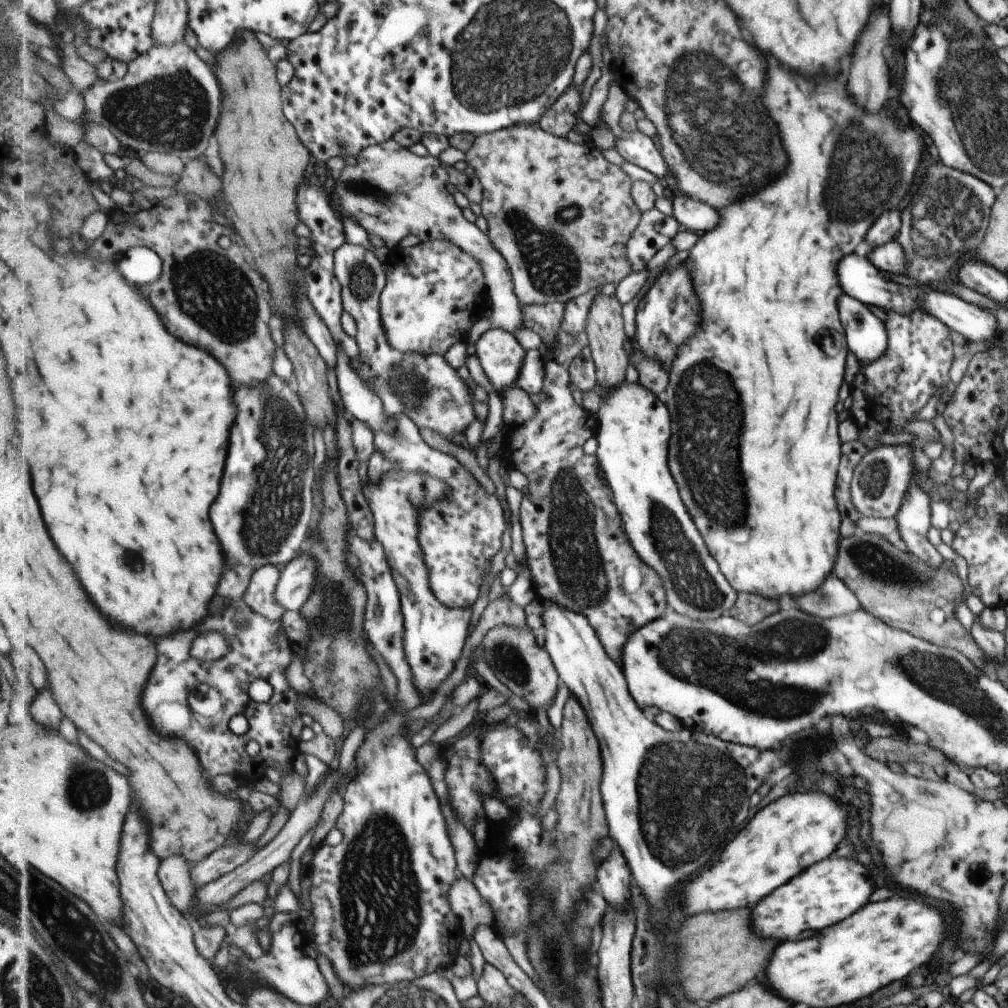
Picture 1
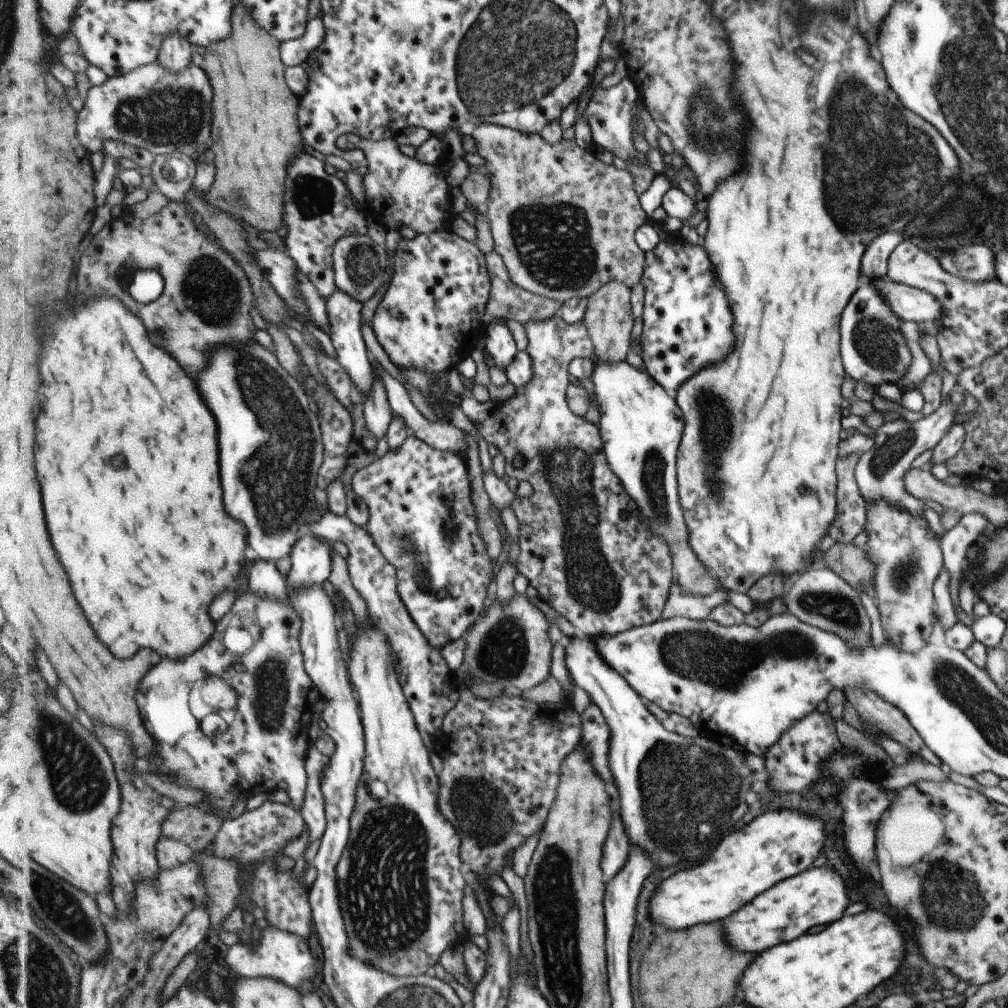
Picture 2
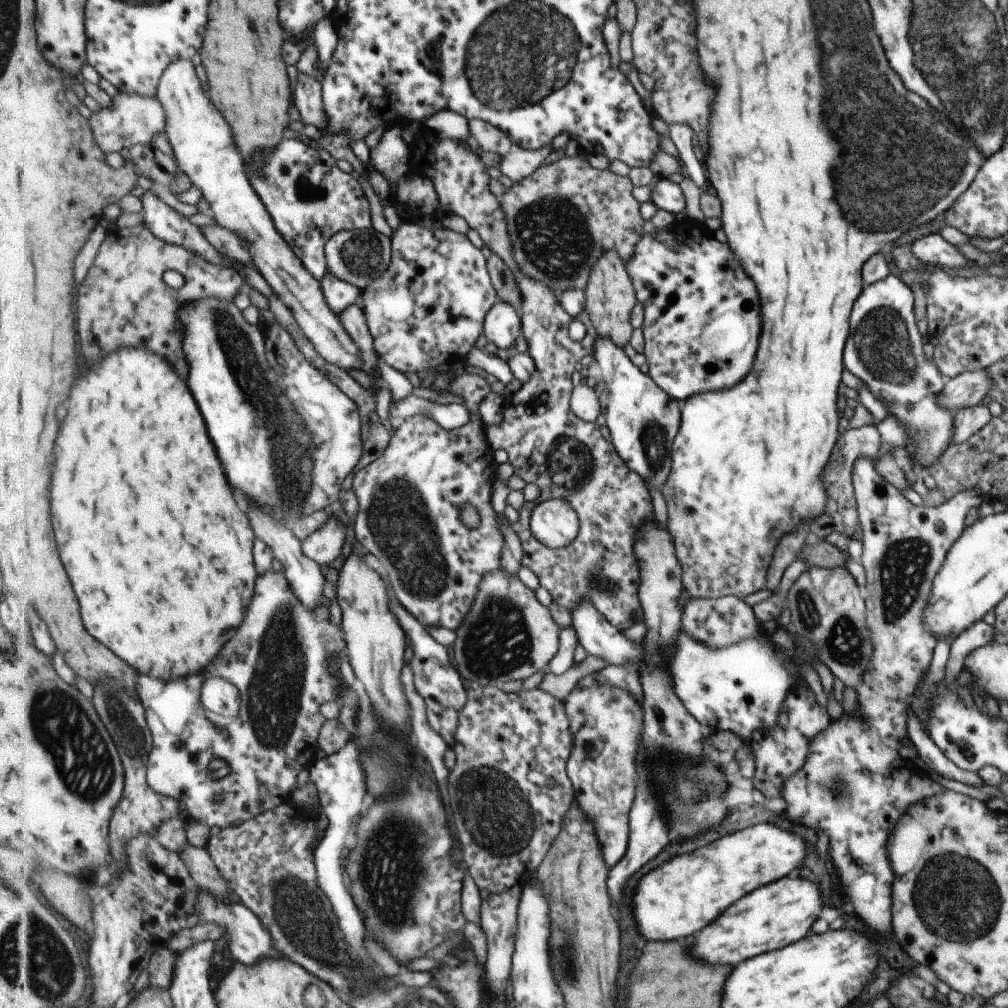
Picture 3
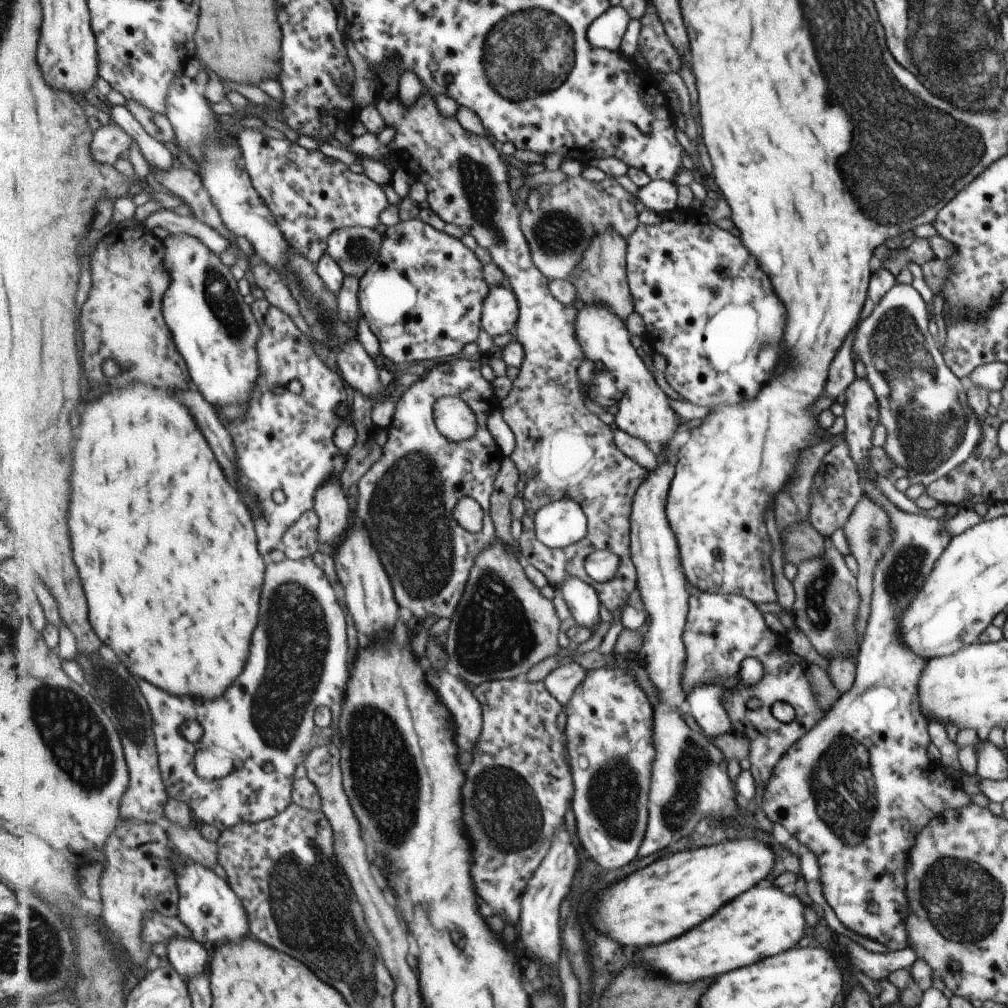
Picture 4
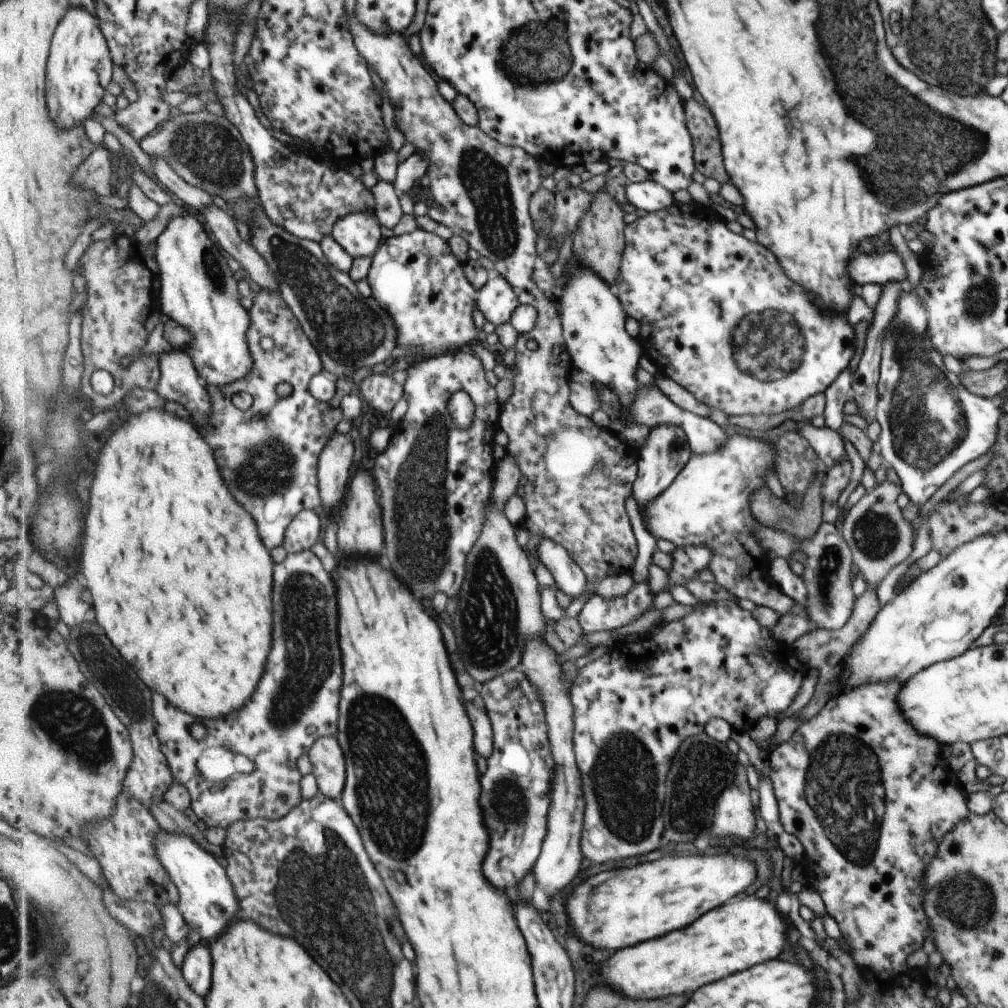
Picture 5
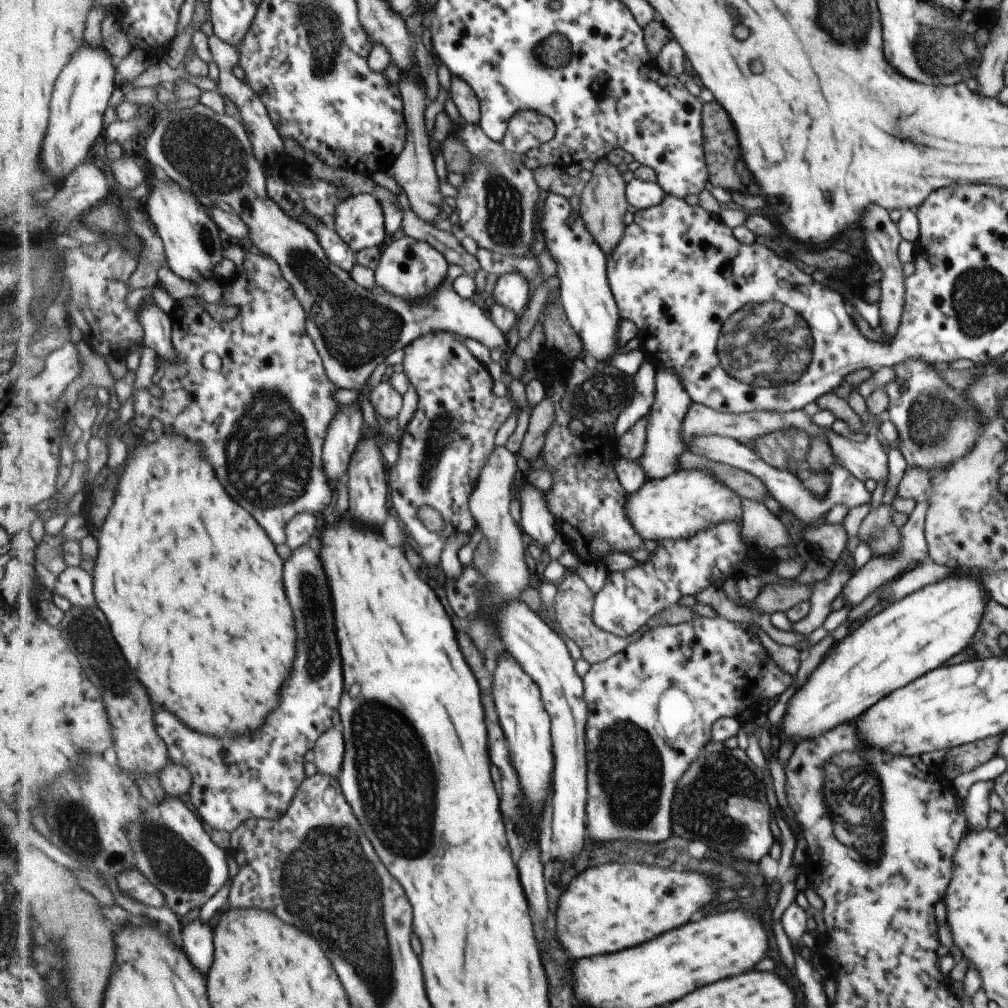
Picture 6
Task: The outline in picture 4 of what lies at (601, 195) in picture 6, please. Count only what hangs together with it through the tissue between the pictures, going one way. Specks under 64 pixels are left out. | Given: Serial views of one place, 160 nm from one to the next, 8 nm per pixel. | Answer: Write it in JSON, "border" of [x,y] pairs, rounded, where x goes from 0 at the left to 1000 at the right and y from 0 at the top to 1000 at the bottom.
{"border":[[[606,225],[605,228],[598,229],[586,239],[585,245],[577,252],[577,260],[573,262],[570,274],[566,276],[573,288],[575,302],[602,303],[619,318],[624,317],[630,308],[625,289],[622,253],[623,239],[611,226]]]}

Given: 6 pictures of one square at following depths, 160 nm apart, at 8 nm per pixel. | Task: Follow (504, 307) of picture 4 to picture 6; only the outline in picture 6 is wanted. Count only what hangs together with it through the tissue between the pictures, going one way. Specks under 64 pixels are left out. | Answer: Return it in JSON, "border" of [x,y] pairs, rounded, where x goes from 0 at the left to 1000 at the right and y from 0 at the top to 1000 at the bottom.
{"border":[[[519,271],[500,272],[491,282],[489,298],[515,312],[525,300],[528,283]]]}

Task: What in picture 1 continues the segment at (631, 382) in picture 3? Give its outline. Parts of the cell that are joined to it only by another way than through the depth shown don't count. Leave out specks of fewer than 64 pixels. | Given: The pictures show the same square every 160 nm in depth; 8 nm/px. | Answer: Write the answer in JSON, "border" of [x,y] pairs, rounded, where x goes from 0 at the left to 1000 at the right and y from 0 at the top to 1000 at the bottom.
{"border":[[[634,377],[632,380],[620,378],[616,384],[610,384],[602,395],[598,395],[592,416],[595,421],[591,433],[592,452],[607,482],[623,535],[634,552],[657,571],[663,599],[678,611],[689,615],[711,614],[717,609],[722,609],[731,597],[732,588],[725,583],[720,572],[716,570],[713,560],[699,544],[699,539],[678,500],[673,477],[669,476],[664,464],[665,437],[669,431],[668,414],[658,394],[653,394]]]}

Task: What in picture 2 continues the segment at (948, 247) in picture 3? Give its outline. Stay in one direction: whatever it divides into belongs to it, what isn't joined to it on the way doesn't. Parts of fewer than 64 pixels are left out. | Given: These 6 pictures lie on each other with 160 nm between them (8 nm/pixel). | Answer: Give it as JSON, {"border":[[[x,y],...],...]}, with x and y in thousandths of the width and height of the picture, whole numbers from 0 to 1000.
{"border":[[[962,241],[959,244],[947,244],[932,256],[934,267],[943,274],[961,280],[987,278],[985,254],[987,244],[978,241]]]}

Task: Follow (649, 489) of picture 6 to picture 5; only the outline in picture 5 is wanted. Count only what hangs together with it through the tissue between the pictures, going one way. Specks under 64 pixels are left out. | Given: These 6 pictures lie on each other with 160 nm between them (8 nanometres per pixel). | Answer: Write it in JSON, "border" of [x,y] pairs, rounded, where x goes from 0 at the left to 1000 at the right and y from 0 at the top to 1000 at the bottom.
{"border":[[[732,431],[722,434],[720,439],[710,449],[704,451],[686,450],[684,458],[678,463],[678,468],[644,503],[639,504],[638,510],[641,523],[652,534],[662,535],[670,543],[702,542],[708,549],[702,563],[708,571],[707,577],[727,589],[731,595],[740,593],[750,601],[761,601],[774,612],[784,607],[785,601],[788,599],[787,595],[779,589],[775,589],[770,579],[763,579],[759,569],[751,571],[751,575],[749,575],[751,579],[743,579],[745,577],[745,567],[761,567],[763,558],[765,558],[761,556],[752,537],[743,531],[753,520],[747,515],[743,496],[744,492],[753,483],[759,481],[758,470],[763,463],[767,464],[767,456],[767,439],[756,438]]]}

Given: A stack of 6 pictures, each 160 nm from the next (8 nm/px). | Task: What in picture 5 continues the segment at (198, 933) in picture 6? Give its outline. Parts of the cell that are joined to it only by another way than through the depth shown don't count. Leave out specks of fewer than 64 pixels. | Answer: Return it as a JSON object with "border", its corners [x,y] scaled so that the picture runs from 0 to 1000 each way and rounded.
{"border":[[[199,935],[193,938],[184,949],[180,963],[185,974],[191,983],[203,990],[209,982],[211,972],[210,944],[206,936]]]}

